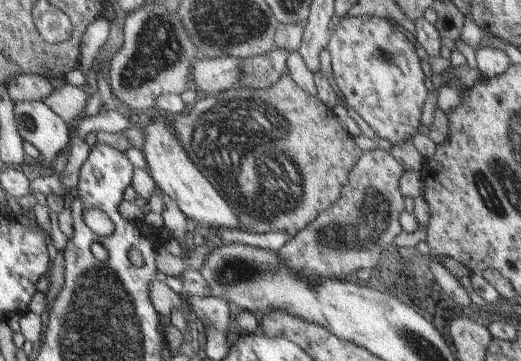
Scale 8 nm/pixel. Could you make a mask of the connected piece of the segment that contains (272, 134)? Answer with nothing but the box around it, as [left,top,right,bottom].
[172,72,362,236]

